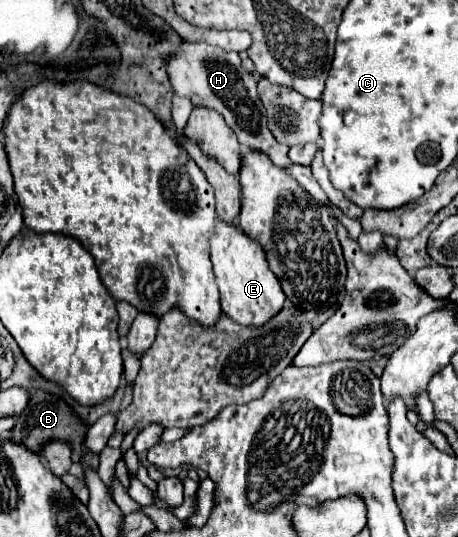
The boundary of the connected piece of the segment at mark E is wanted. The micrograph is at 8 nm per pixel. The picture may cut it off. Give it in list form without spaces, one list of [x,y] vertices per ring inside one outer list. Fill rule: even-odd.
[[[217,220],[215,236],[211,238],[211,262],[221,292],[221,310],[237,324],[259,328],[283,310],[285,294],[265,260],[263,248],[259,248],[255,240],[247,238],[237,226],[219,224]]]

